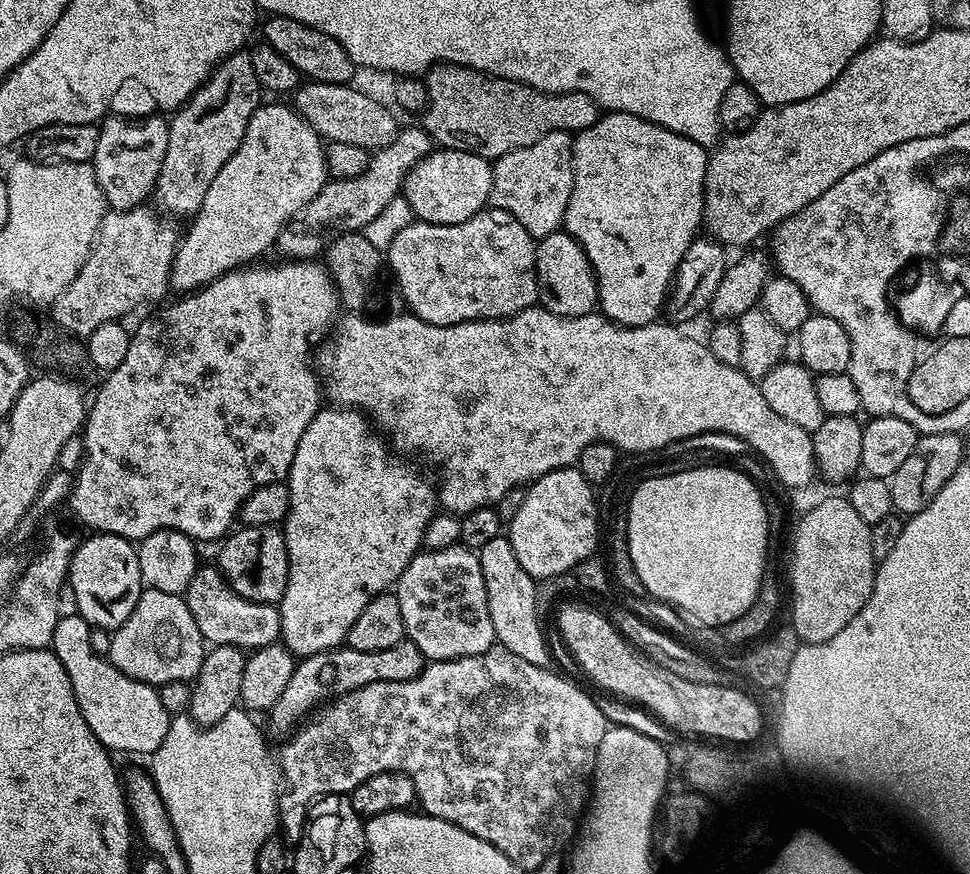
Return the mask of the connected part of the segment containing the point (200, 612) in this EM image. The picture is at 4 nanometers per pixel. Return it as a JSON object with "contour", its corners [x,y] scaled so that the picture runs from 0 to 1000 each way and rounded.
{"contour":[[[222,648],[203,649],[189,684],[208,730],[215,738],[232,737],[248,744],[263,744],[289,732],[289,697],[282,691],[258,689],[236,670],[227,651]]]}

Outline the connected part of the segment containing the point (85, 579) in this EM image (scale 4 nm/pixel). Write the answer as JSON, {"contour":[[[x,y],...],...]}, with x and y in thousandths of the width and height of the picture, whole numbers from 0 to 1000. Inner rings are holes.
{"contour":[[[99,609],[84,617],[70,649],[69,672],[76,677],[78,699],[96,720],[118,721],[134,707],[134,698],[142,693],[148,662],[142,648],[141,624],[112,609]]]}

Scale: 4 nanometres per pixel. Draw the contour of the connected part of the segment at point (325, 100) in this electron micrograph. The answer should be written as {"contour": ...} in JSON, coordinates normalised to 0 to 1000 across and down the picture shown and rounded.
{"contour":[[[314,93],[301,108],[301,121],[335,161],[357,162],[380,174],[401,166],[412,148],[412,140],[399,120],[366,103],[358,96]]]}

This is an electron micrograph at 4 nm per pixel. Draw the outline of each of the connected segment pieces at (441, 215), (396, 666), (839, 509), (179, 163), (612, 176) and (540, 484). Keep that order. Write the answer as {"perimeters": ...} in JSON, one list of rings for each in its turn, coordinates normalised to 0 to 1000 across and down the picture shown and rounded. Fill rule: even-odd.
{"perimeters":[[[[467,169],[445,172],[423,195],[416,206],[415,227],[425,237],[426,248],[438,256],[471,256],[500,241],[507,216],[507,188],[496,178]]],[[[420,730],[410,733],[400,744],[365,744],[358,739],[332,744],[328,748],[312,752],[306,759],[303,771],[299,771],[299,780],[295,780],[295,789],[291,789],[291,799],[282,803],[282,808],[275,816],[275,836],[292,843],[300,839],[331,805],[367,789],[373,785],[381,785],[381,780],[416,780],[427,776],[437,764],[439,756],[435,744],[427,739],[427,735]]],[[[869,566],[854,568],[845,572],[825,595],[821,604],[821,614],[816,618],[816,709],[826,733],[830,737],[852,735],[852,730],[860,730],[889,693],[897,684],[903,665],[905,642],[901,638],[901,629],[897,625],[898,603],[889,597],[889,592],[881,586],[880,579]]],[[[248,57],[232,66],[219,81],[214,93],[188,122],[181,125],[173,144],[171,181],[167,181],[167,195],[159,216],[159,233],[166,244],[177,249],[197,249],[202,246],[202,241],[208,236],[208,227],[212,227],[212,217],[216,217],[216,208],[225,204],[225,195],[229,195],[229,190],[233,190],[233,185],[237,185],[237,181],[245,172],[254,153],[254,144],[269,118],[270,102],[262,85],[262,71],[255,58]]],[[[624,127],[604,149],[593,152],[590,162],[590,198],[592,199],[592,213],[588,217],[588,231],[584,236],[580,260],[594,276],[600,281],[604,295],[614,315],[614,341],[616,352],[627,365],[632,366],[634,371],[643,371],[646,375],[662,373],[679,367],[682,362],[682,354],[686,351],[687,342],[691,336],[693,327],[693,317],[696,316],[697,309],[707,286],[719,273],[723,264],[724,251],[726,244],[726,205],[728,204],[728,190],[732,174],[727,166],[715,162],[703,153],[695,153],[695,149],[687,149],[674,140],[666,140],[654,130],[644,128]]],[[[594,533],[572,535],[570,540],[556,545],[543,555],[538,580],[534,588],[530,588],[528,598],[523,601],[522,612],[530,625],[530,634],[534,634],[534,643],[538,643],[538,652],[542,652],[549,664],[554,665],[556,659],[565,659],[565,654],[577,654],[586,650],[587,645],[594,645],[594,641],[598,641],[598,636],[604,635],[606,627],[610,627],[610,618],[616,605],[616,587],[613,586],[615,569],[611,555],[607,554]]]]}

